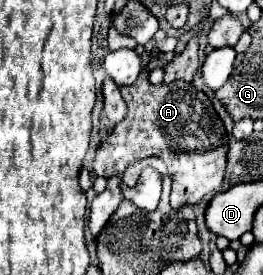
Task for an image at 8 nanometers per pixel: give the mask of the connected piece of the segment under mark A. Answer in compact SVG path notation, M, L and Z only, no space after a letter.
M146 72L134 84L122 86L120 92L128 104L128 112L100 144L92 164L94 174L102 178L122 176L132 162L158 156L166 162L172 180L172 208L200 204L204 198L216 196L222 190L226 170L228 134L210 98L194 84L184 84L182 80L152 86Z

